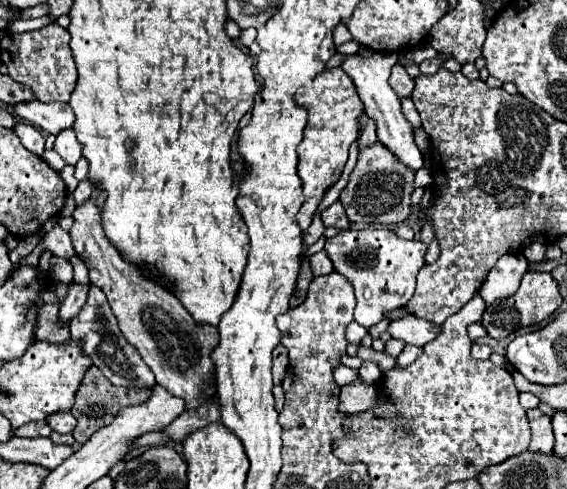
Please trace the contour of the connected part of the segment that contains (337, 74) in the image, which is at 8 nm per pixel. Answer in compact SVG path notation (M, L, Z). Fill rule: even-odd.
M341 67L325 69L311 83L307 83L303 91L303 105L307 107L309 121L303 131L303 141L297 147L297 155L299 155L299 177L303 181L305 203L297 215L297 223L305 231L311 225L313 215L325 191L343 173L343 167L347 163L347 151L351 143L359 137L359 129L361 129L359 117L365 113L365 107L357 95L355 83Z

